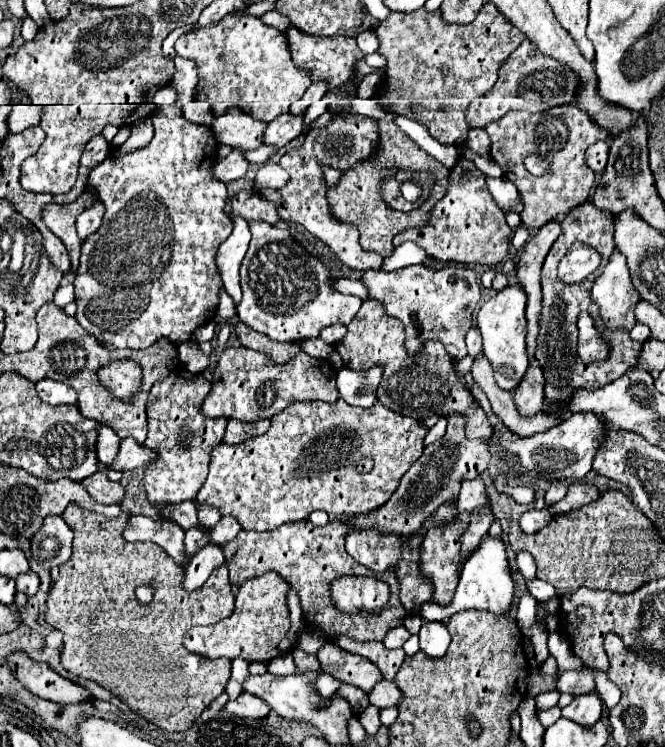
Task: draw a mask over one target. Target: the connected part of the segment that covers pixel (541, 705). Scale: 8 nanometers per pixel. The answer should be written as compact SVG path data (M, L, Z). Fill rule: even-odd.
M550 690L550 692L542 692L536 696L536 710L546 710L558 704L560 692L558 690Z

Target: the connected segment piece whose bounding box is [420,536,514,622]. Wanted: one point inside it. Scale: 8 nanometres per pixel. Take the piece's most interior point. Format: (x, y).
(485, 584)

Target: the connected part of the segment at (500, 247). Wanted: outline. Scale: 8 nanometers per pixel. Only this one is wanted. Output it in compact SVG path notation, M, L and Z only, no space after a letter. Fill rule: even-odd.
M460 156L456 166L448 176L448 190L430 210L430 220L422 228L406 228L394 236L394 246L402 242L416 242L432 258L442 262L462 262L462 264L498 264L508 252L512 230L506 224L504 212L494 206L488 194L486 176L474 166L472 160Z

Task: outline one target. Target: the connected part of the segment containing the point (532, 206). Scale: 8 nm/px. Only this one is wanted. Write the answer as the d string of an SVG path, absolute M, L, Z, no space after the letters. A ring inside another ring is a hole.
M562 104L536 114L508 112L500 120L486 124L484 130L488 132L492 142L490 156L504 170L504 178L508 178L520 192L520 200L524 204L520 218L522 226L528 230L540 228L550 220L564 216L590 198L596 176L584 162L584 150L600 138L610 138L592 122L586 112L578 110L576 104ZM530 154L538 154L542 160L550 162L550 170L542 176L530 174L524 168L524 158Z

